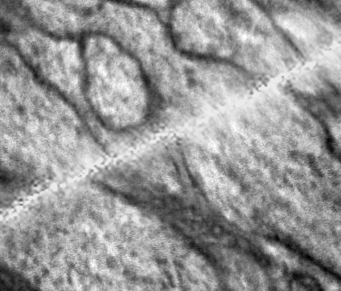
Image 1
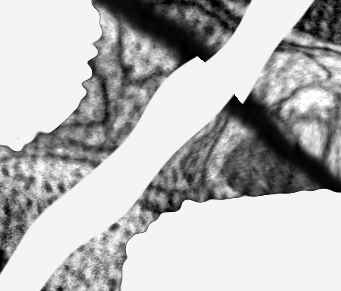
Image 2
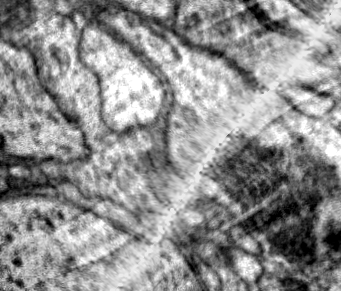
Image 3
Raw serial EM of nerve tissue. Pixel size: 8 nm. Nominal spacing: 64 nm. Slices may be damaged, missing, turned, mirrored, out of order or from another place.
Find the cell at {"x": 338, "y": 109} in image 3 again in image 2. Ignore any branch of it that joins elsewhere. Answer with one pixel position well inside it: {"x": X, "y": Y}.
{"x": 340, "y": 170}

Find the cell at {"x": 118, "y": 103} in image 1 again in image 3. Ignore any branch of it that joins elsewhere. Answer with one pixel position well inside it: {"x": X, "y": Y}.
{"x": 130, "y": 93}

